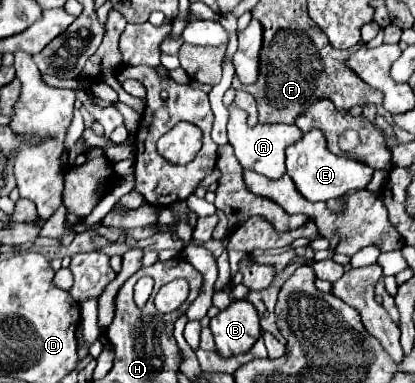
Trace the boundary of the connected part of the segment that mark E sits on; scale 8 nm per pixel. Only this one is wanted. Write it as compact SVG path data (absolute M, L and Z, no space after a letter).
M313 129L303 135L303 141L297 141L287 149L287 175L293 179L295 187L307 201L327 201L341 197L353 189L365 189L371 183L373 169L349 157L333 155L325 147L323 133Z

